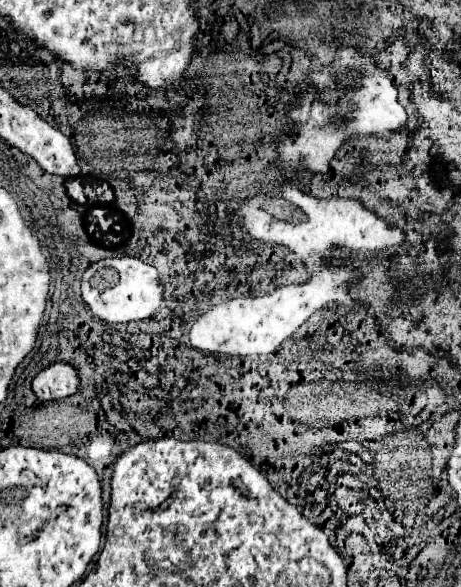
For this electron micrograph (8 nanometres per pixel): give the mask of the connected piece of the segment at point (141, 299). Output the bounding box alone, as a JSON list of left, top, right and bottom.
[82,258,164,322]

